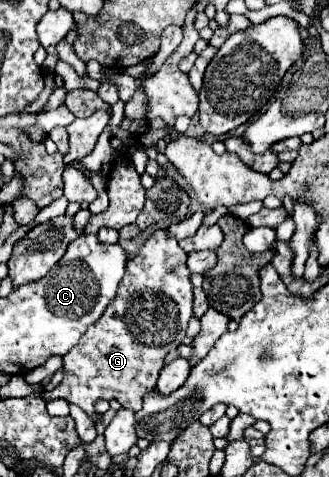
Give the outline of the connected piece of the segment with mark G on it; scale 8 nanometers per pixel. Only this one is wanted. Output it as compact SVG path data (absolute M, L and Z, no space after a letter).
M167 227L157 229L145 245L139 249L139 253L127 261L127 271L119 283L115 299L107 305L107 311L103 317L91 325L79 339L75 347L63 357L63 379L61 383L43 395L45 401L51 399L65 399L69 403L79 405L91 419L97 423L97 411L95 411L95 401L99 399L115 399L123 407L131 407L135 411L141 409L143 397L155 389L159 371L163 369L165 355L169 351L175 351L187 331L187 323L193 315L193 285L189 281L189 269L185 265L187 253L179 247L177 239L169 237Z

